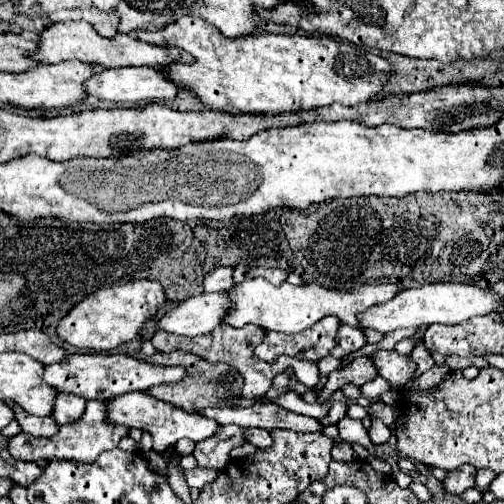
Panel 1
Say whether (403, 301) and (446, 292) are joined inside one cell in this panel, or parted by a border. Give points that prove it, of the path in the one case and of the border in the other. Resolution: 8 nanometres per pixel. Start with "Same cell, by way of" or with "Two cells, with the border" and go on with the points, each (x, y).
Same cell, by way of (424, 295)

